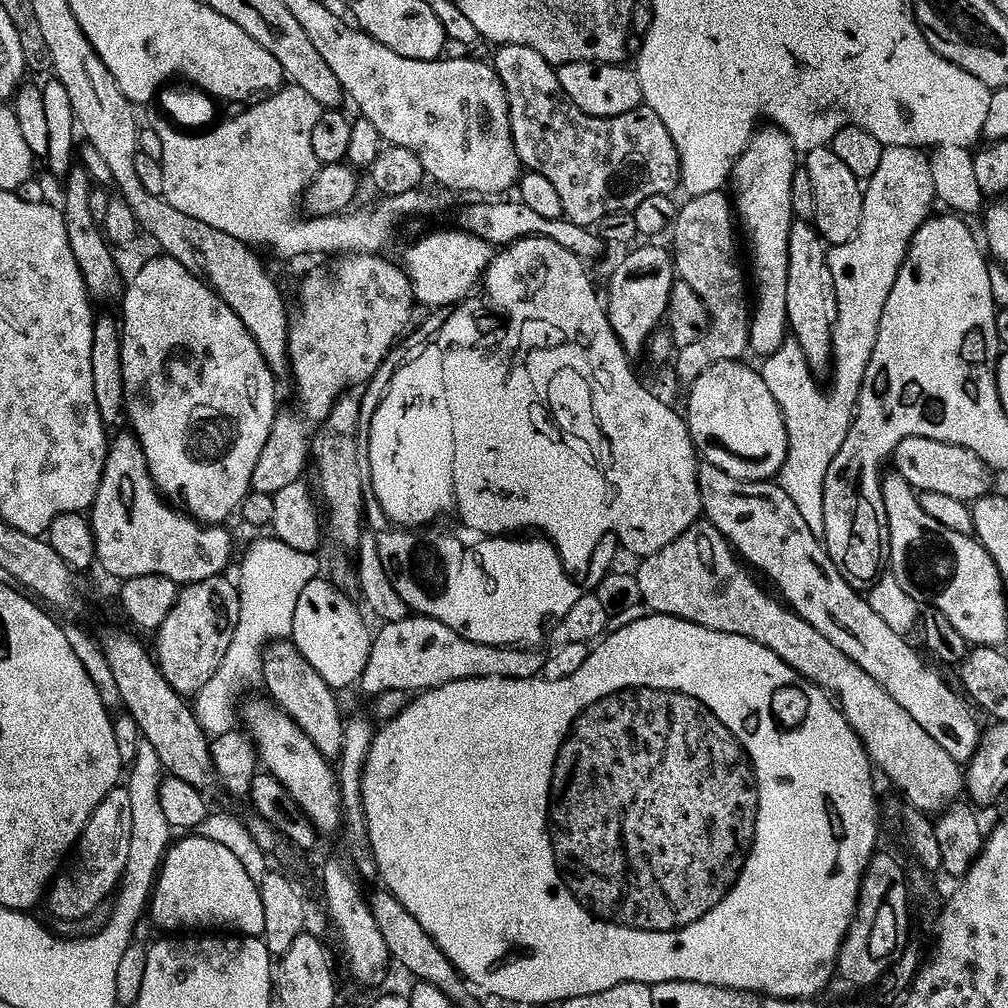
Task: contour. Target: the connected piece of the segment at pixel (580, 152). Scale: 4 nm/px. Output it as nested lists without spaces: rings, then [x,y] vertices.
[[[502,44],[495,51],[496,57],[491,57],[490,63],[506,90],[514,150],[527,171],[542,174],[542,178],[554,185],[567,219],[576,224],[595,226],[602,214],[626,212],[650,198],[650,194],[666,196],[677,191],[680,182],[678,152],[670,138],[670,130],[662,126],[662,118],[658,118],[647,104],[640,103],[636,109],[614,117],[588,116],[568,100],[556,77],[557,69],[548,64],[538,50],[530,50],[530,46]]]

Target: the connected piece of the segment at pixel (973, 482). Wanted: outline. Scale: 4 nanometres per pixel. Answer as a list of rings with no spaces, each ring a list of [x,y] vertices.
[[[911,436],[898,442],[894,453],[894,471],[898,473],[910,487],[925,492],[935,490],[965,502],[975,502],[979,496],[989,495],[993,473],[988,465],[976,454],[962,446],[954,446],[950,442],[938,442],[934,438]]]

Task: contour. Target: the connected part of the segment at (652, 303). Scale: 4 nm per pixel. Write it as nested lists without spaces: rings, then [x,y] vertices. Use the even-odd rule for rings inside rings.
[[[644,242],[644,245],[641,248],[633,247],[631,250],[633,252],[628,252],[624,257],[621,258],[620,261],[617,262],[616,265],[612,268],[612,273],[608,276],[608,300],[606,296],[606,311],[608,314],[608,321],[610,322],[610,326],[614,330],[614,334],[618,338],[618,342],[621,346],[624,347],[625,352],[628,353],[629,357],[636,358],[636,355],[643,353],[645,349],[648,347],[648,339],[652,337],[652,333],[656,331],[656,329],[661,325],[661,322],[665,319],[666,313],[668,311],[668,295],[670,294],[670,290],[672,289],[672,282],[674,279],[674,269],[673,269],[673,257],[671,251],[667,247],[659,248],[656,245],[656,242]]]

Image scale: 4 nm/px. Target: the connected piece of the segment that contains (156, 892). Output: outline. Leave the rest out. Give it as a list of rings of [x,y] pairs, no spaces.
[[[186,834],[182,840],[164,853],[164,863],[160,865],[156,877],[156,887],[152,889],[150,897],[150,916],[160,928],[192,928],[188,930],[227,930],[232,934],[241,936],[264,935],[264,917],[262,915],[262,898],[260,897],[260,886],[246,874],[242,862],[226,850],[218,842],[210,838],[202,838],[195,834]]]

